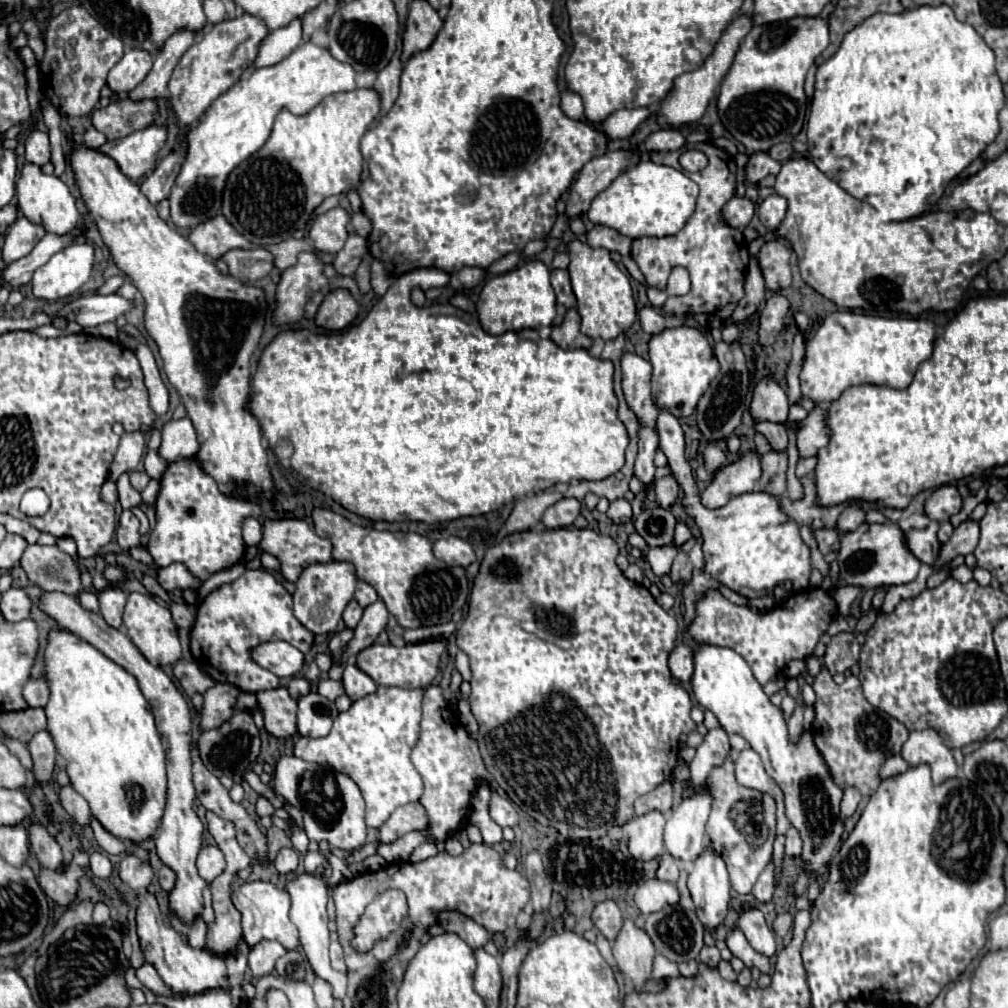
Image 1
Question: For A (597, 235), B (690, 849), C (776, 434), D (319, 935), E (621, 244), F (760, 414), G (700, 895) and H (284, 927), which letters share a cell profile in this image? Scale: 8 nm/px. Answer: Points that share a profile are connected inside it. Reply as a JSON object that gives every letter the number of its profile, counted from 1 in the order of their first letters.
{"A":1,"B":2,"C":3,"D":4,"E":1,"F":5,"G":6,"H":7}

